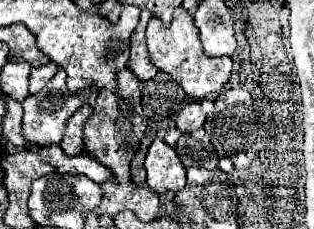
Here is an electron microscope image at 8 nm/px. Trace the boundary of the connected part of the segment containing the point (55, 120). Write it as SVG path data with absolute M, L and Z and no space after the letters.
M58 68L56 76L46 84L46 88L44 88L42 92L30 94L30 96L22 102L22 108L24 108L22 134L26 136L26 140L30 140L32 144L38 144L38 146L60 144L68 118L70 118L80 106L84 106L86 102L90 102L90 94L92 94L92 88L84 88L84 90L72 94L72 92L68 90L68 86L66 86L66 72L64 72L62 68Z

